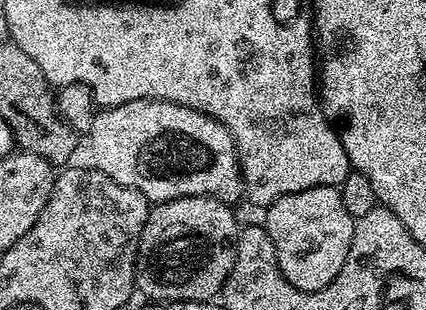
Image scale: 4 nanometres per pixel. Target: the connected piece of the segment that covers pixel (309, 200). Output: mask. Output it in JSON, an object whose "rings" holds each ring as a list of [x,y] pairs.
{"rings":[[[318,187],[289,193],[266,208],[265,215],[275,260],[292,285],[302,291],[320,291],[339,276],[345,257],[349,257],[356,221],[345,209],[345,201],[341,201],[340,188]]]}

